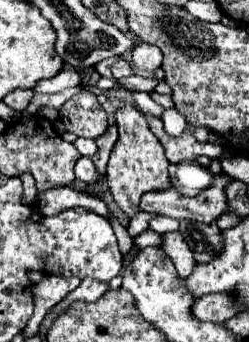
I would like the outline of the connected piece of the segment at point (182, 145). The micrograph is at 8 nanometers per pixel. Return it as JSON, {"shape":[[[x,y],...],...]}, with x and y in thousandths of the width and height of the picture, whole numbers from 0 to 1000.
{"shape":[[[590,336],[598,371],[606,383],[631,395],[631,406],[647,412],[647,424],[663,430],[671,465],[687,477],[727,477],[727,471],[775,471],[791,459],[831,456],[847,465],[880,459],[892,427],[847,415],[807,418],[775,401],[775,395],[719,395],[719,401],[679,401],[647,365],[647,348],[614,348],[606,336]]]}

